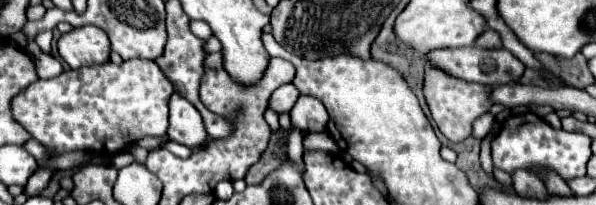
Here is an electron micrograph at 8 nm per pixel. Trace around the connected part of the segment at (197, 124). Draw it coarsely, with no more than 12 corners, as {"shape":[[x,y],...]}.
{"shape":[[182,95],[170,99],[168,141],[198,149],[208,141],[202,115]]}

